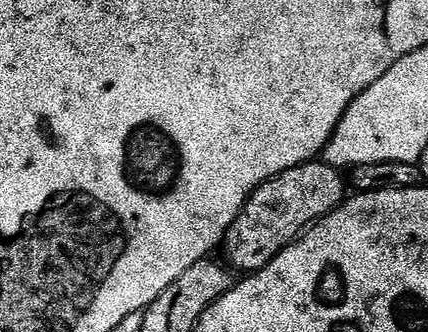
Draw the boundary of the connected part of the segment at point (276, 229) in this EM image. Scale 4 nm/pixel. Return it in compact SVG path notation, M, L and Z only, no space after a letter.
M325 161L302 163L299 167L293 167L276 177L272 177L251 193L250 200L242 206L236 221L232 221L232 225L228 229L224 240L224 252L226 251L227 257L225 256L225 258L228 260L229 266L238 273L262 271L288 244L293 243L303 231L317 223L318 220L323 219L330 211L336 210L347 198L347 195L348 183L343 172L337 167L330 166Z

